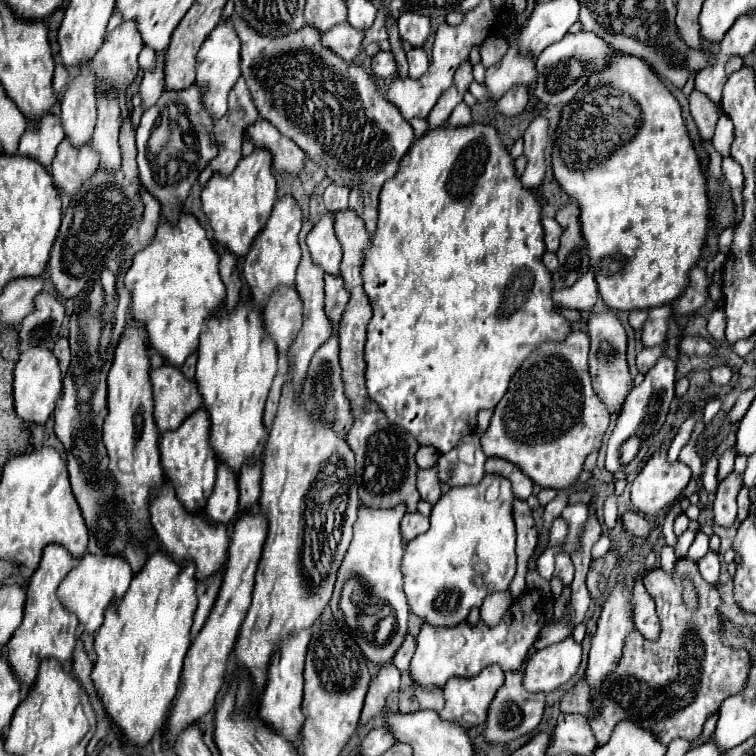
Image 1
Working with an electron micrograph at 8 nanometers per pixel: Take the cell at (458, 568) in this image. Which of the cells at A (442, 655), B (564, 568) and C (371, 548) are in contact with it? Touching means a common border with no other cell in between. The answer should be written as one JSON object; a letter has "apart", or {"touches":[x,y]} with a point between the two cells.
{"A":{"touches":[442,626]},"B":"apart","C":{"touches":[404,579]}}

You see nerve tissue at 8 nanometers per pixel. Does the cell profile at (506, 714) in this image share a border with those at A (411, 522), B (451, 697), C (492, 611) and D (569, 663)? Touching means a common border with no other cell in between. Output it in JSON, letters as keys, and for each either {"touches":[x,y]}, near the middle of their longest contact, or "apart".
{"A":"apart","B":{"touches":[492,699]},"C":"apart","D":{"touches":[528,689]}}

